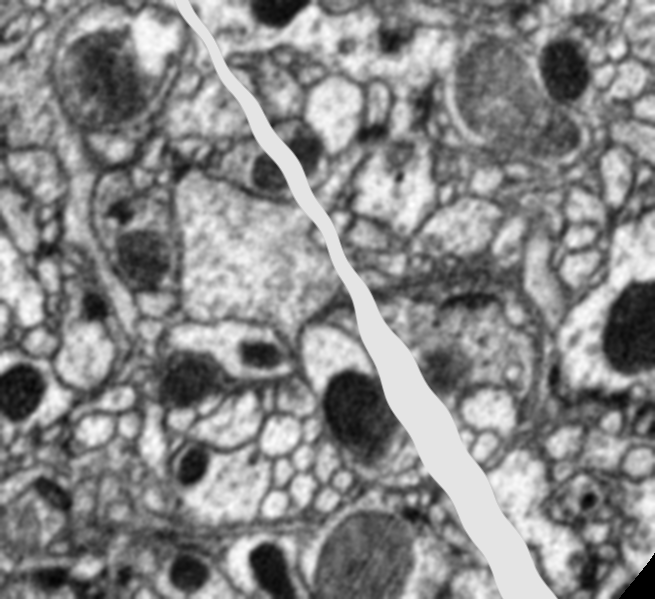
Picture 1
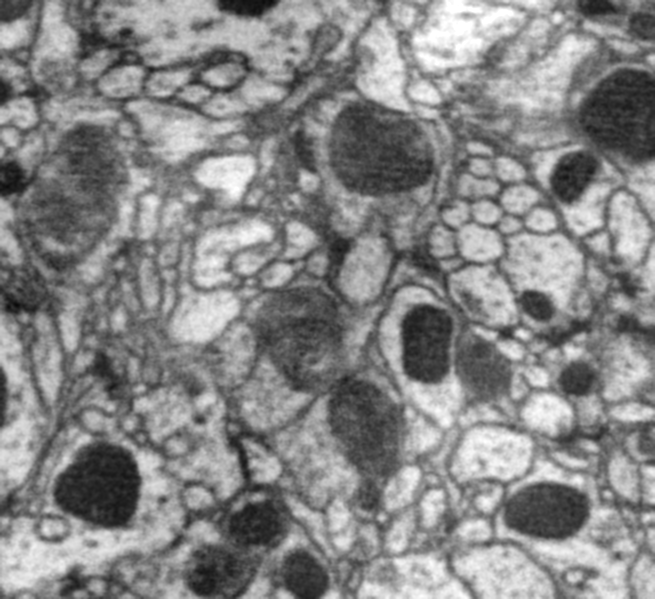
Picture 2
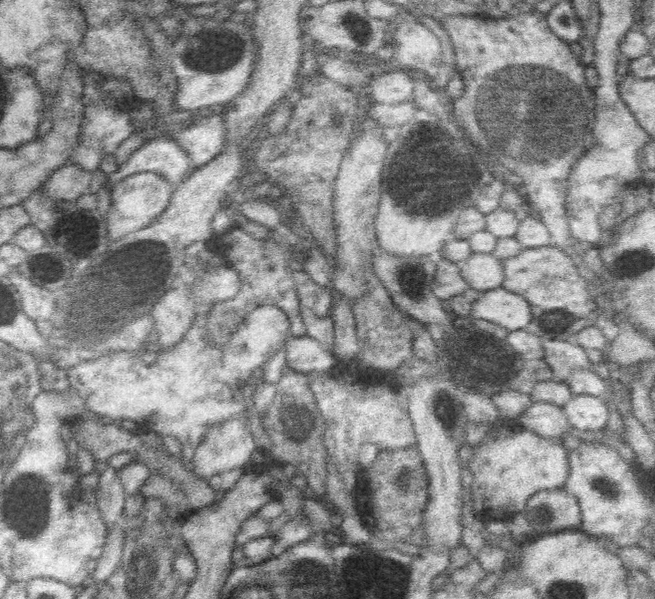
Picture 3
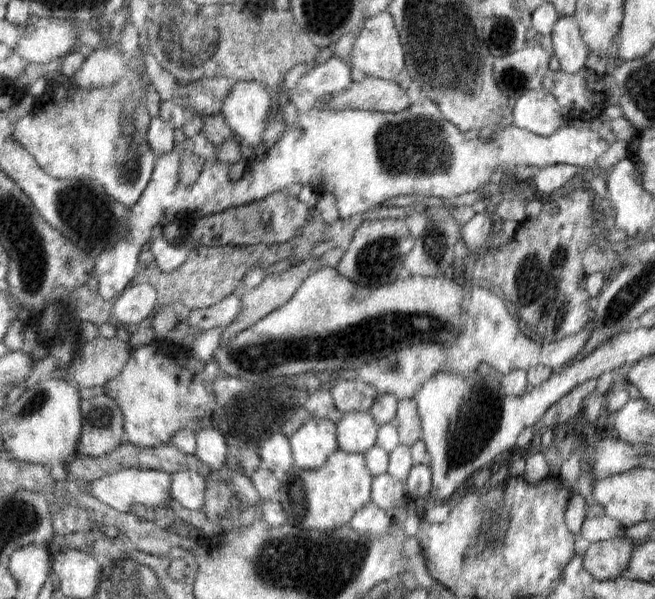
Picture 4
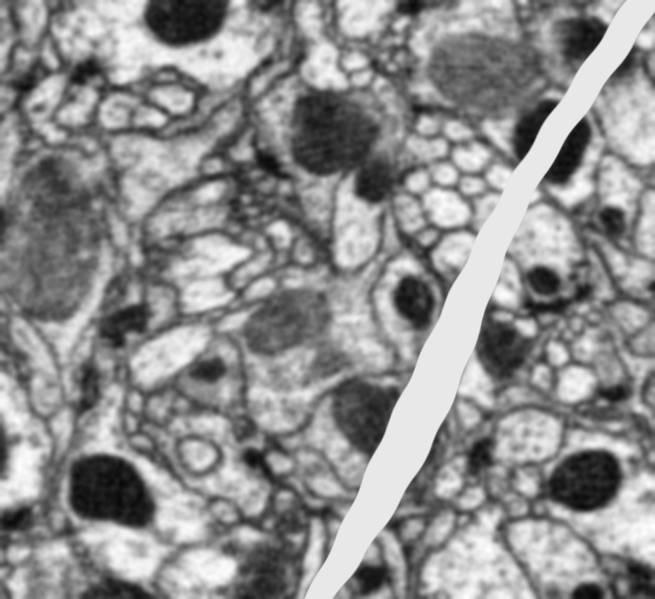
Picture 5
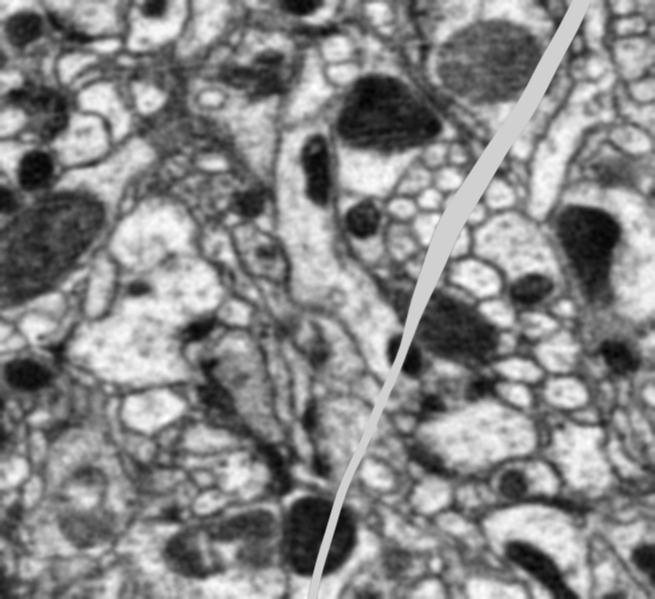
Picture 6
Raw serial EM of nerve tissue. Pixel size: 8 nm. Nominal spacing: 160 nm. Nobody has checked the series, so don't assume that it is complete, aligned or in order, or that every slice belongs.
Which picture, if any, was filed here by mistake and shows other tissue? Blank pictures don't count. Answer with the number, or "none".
none

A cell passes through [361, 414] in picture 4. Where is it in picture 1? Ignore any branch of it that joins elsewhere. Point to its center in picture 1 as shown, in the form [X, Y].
[280, 434]

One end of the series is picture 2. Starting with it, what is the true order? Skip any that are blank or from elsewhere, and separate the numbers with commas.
2, 5, 1, 3, 6, 4

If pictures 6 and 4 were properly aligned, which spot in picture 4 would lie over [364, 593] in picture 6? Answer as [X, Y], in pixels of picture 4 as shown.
[34, 253]

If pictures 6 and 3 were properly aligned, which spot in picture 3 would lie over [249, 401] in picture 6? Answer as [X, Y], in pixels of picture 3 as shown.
[302, 447]

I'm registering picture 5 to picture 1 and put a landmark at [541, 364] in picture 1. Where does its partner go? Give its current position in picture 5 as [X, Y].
[264, 75]

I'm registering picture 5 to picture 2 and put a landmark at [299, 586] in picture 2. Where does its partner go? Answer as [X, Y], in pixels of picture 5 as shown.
[356, 585]

